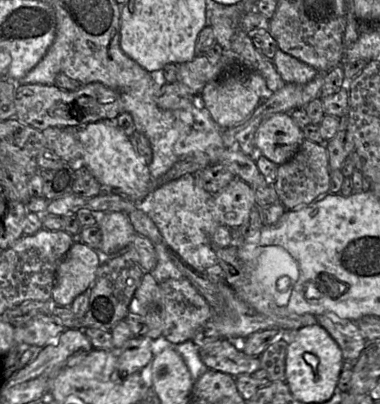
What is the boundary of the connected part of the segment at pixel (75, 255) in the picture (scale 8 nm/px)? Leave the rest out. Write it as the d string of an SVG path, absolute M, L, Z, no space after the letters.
M75 241L56 270L52 300L60 306L69 306L95 281L103 257L82 241Z

